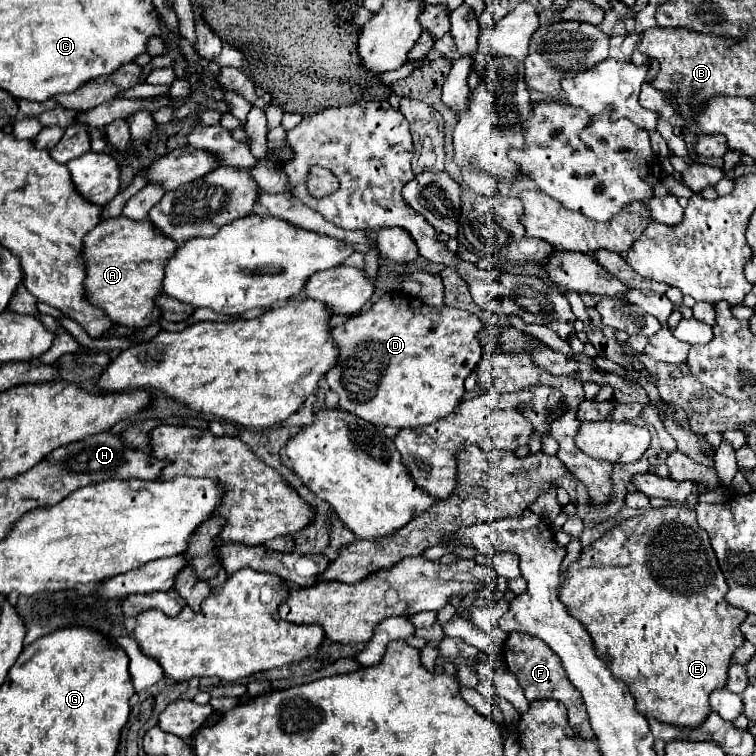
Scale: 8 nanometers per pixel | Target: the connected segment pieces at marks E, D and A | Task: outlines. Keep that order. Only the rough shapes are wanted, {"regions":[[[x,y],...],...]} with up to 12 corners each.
{"regions":[[[648,509],[560,601],[646,719],[696,727],[746,611],[696,513]],[[384,293],[332,329],[340,407],[434,423],[462,401],[484,321]],[[148,219],[86,237],[84,295],[116,325],[160,319],[176,241]]]}

